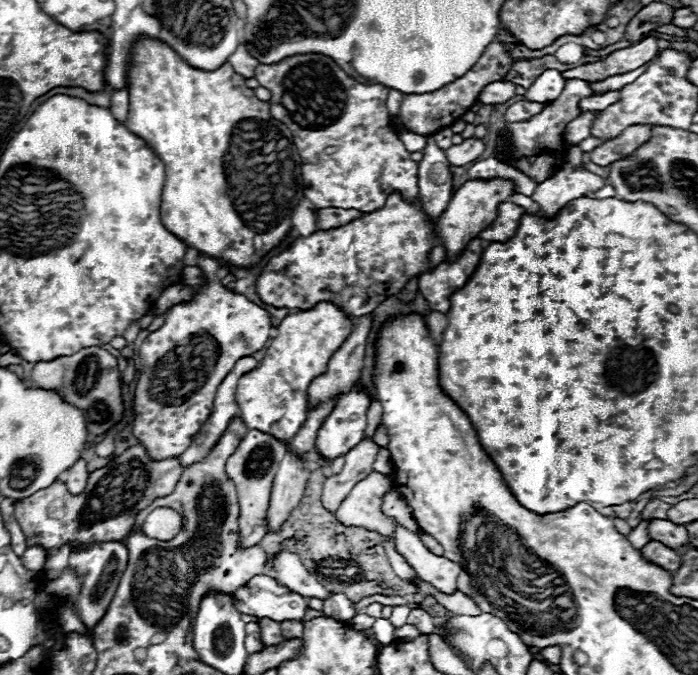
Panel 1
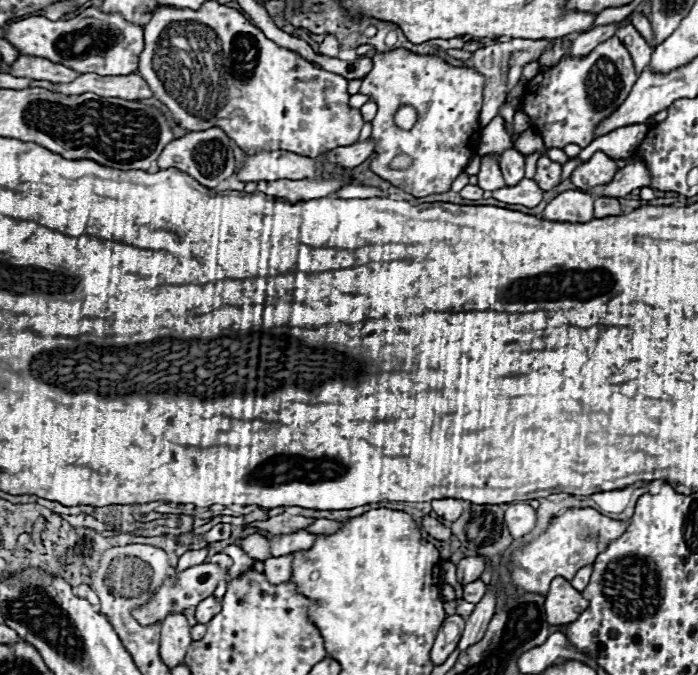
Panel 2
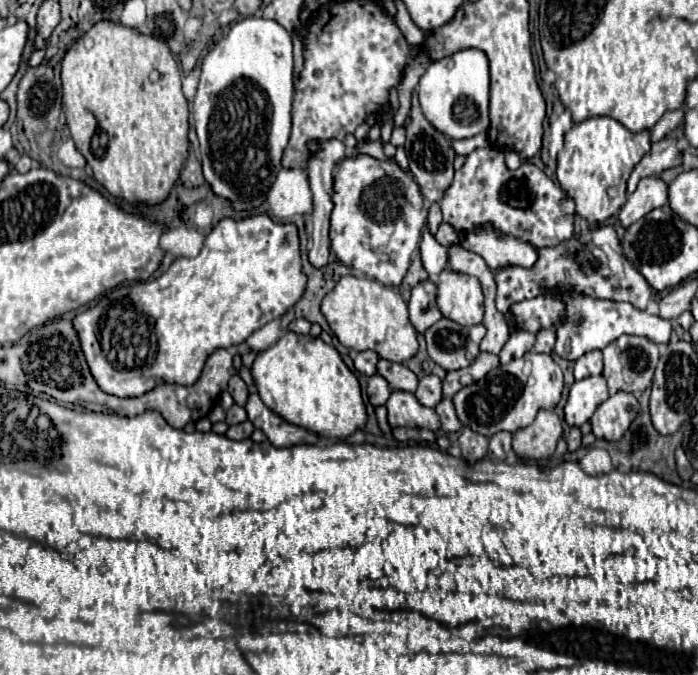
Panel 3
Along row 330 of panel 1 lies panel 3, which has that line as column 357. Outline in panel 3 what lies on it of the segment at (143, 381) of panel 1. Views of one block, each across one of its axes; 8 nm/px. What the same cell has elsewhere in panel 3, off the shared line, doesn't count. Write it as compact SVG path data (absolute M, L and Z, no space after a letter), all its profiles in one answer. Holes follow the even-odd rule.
M368 154L346 156L334 170L332 204L330 250L336 258L384 286L398 288L428 216L416 180L396 162L382 162Z

